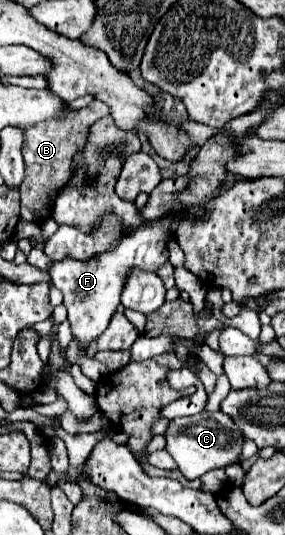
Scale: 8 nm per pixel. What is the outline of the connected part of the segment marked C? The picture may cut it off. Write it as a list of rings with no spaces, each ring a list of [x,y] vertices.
[[[202,412],[196,416],[174,418],[170,422],[170,428],[166,430],[166,440],[168,440],[166,450],[176,460],[180,472],[188,480],[194,480],[194,478],[200,478],[202,474],[206,474],[208,470],[238,464],[246,438],[228,414],[224,414],[224,412]]]

